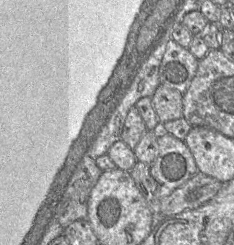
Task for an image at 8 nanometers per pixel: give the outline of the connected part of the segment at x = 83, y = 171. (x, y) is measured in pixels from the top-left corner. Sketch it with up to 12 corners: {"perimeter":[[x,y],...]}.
{"perimeter":[[84,157],[56,213],[63,228],[88,218],[102,172]]}

